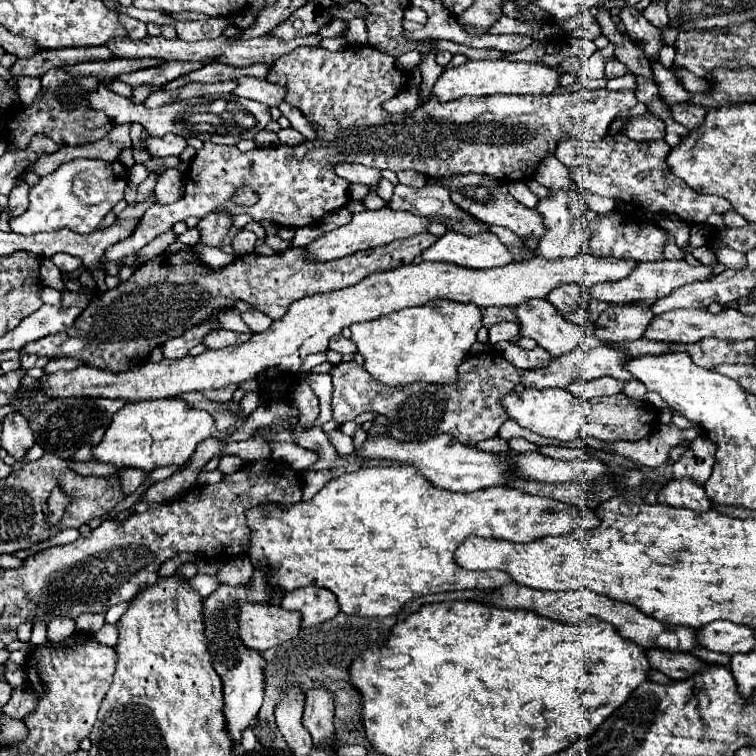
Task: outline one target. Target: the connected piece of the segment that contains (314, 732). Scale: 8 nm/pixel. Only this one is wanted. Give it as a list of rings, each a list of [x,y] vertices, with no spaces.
[[[310,690],[304,706],[302,722],[314,740],[314,748],[324,746],[334,738],[334,700],[326,690]]]

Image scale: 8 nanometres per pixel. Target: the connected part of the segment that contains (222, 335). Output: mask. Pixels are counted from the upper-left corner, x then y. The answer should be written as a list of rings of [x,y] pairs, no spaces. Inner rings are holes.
[[[214,330],[208,336],[204,336],[204,344],[208,348],[228,348],[240,342],[250,340],[252,334],[238,334],[238,332],[230,332],[230,330]]]

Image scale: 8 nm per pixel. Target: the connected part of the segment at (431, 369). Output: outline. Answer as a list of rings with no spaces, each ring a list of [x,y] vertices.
[[[432,300],[424,306],[404,308],[394,314],[380,316],[370,322],[352,324],[352,340],[358,346],[358,352],[366,358],[364,368],[384,384],[410,384],[410,382],[430,382],[430,384],[452,384],[458,380],[458,366],[476,342],[476,334],[482,328],[480,308],[474,304],[450,302],[450,300]]]

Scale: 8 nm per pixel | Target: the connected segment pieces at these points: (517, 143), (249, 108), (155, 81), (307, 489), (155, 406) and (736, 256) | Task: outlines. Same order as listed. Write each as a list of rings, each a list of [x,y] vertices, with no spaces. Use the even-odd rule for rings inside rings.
[[[348,46],[338,52],[330,52],[324,48],[296,48],[294,52],[278,58],[272,68],[270,76],[266,76],[268,82],[280,84],[286,88],[286,102],[296,106],[308,122],[314,126],[314,132],[318,140],[304,142],[298,146],[274,146],[274,148],[254,148],[250,152],[240,152],[236,146],[218,146],[212,142],[204,142],[204,146],[198,150],[188,174],[186,174],[186,192],[182,200],[174,204],[154,204],[146,210],[142,216],[138,228],[132,236],[126,240],[114,244],[106,250],[100,268],[104,268],[106,260],[122,260],[124,256],[136,254],[142,246],[150,244],[156,236],[162,232],[168,232],[176,222],[186,220],[190,216],[204,218],[214,208],[224,208],[232,214],[252,214],[256,222],[270,220],[278,226],[290,226],[290,228],[302,228],[302,226],[314,226],[322,220],[322,216],[342,208],[348,202],[348,182],[336,176],[334,164],[338,162],[356,162],[378,170],[414,170],[430,178],[442,178],[442,176],[456,176],[456,174],[488,174],[492,178],[498,178],[502,182],[510,180],[528,180],[536,174],[536,168],[540,160],[544,160],[550,152],[556,150],[558,142],[562,138],[580,138],[598,142],[608,134],[608,128],[612,120],[632,108],[638,100],[634,96],[634,90],[616,90],[610,92],[606,88],[602,90],[576,90],[568,94],[550,94],[550,96],[486,96],[486,98],[458,98],[452,102],[438,102],[434,96],[428,104],[416,108],[416,112],[410,114],[388,114],[382,104],[390,98],[394,98],[406,84],[408,76],[406,72],[396,68],[396,58],[378,52],[378,48],[370,46]],[[238,186],[250,186],[254,192],[258,192],[260,200],[254,206],[238,206],[232,202],[232,194]]]
[[[236,98],[236,102],[242,104],[244,112],[248,112],[248,114],[252,114],[256,118],[256,126],[258,126],[256,132],[264,130],[266,124],[272,120],[270,118],[270,108],[266,104],[260,104],[260,102],[254,102],[254,100],[246,100],[246,98]]]
[[[166,62],[162,66],[154,66],[154,68],[144,68],[132,74],[122,74],[116,76],[116,80],[126,82],[130,86],[140,86],[140,84],[150,84],[154,88],[162,88],[164,84],[168,84],[170,80],[184,76],[190,70],[196,70],[204,66],[204,62]]]
[[[312,470],[304,472],[304,496],[302,496],[302,500],[310,500],[330,480],[332,480],[332,472],[330,470],[320,472],[320,474],[314,474]]]
[[[182,398],[170,400],[148,400],[148,402],[128,402],[120,412],[114,414],[102,442],[94,446],[94,456],[100,462],[112,462],[118,468],[140,468],[154,470],[170,464],[186,464],[194,454],[194,448],[206,438],[226,440],[235,431],[232,426],[227,431],[219,431],[210,412],[196,410],[188,406]]]
[[[718,248],[716,256],[718,256],[718,262],[722,262],[726,268],[740,270],[740,268],[746,266],[746,256],[740,254],[740,252],[734,252],[730,248]]]

